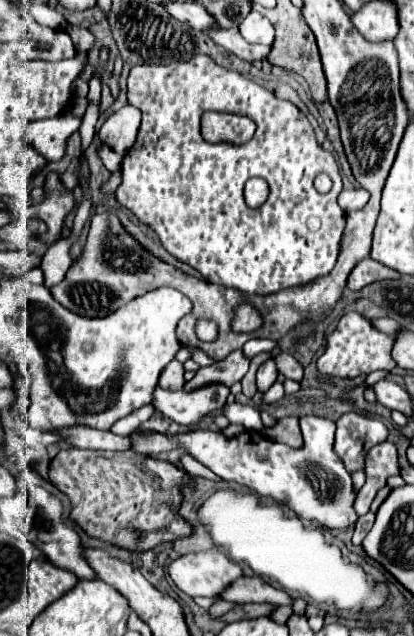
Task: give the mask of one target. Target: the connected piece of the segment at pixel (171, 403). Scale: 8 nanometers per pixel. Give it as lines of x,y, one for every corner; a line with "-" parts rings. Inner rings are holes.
210,384
194,392
172,392
172,390
154,390
152,406
166,418
174,420
180,426
194,426
208,414
220,410
228,398
230,390
224,384

